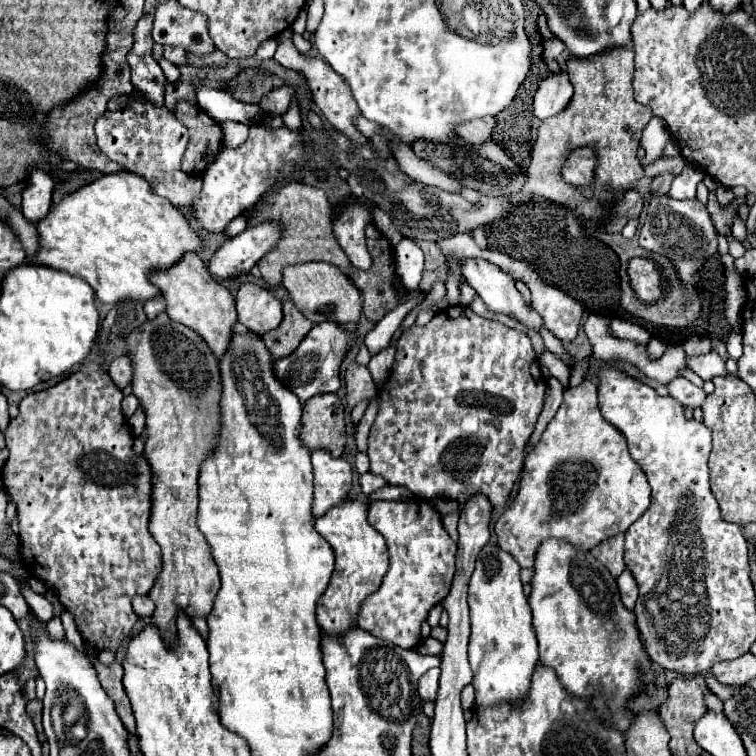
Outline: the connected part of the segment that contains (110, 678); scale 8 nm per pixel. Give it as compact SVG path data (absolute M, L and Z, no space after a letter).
M96 662L96 672L98 672L98 678L100 678L102 688L112 698L112 702L116 706L116 712L118 712L118 716L122 720L122 724L126 726L128 732L136 734L132 708L130 708L128 696L126 696L124 686L122 686L122 666L118 662L112 662L110 666L104 666L102 662Z

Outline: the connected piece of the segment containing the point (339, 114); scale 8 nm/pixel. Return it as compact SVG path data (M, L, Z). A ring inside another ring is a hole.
M288 28L286 32L280 34L280 44L278 44L278 50L276 50L276 54L274 54L276 62L280 62L284 68L296 70L298 74L304 76L304 80L306 80L306 84L308 84L312 96L314 96L316 106L320 108L320 112L324 114L324 118L326 118L326 122L328 122L330 126L334 126L336 130L344 132L344 134L350 136L354 142L364 144L366 138L360 136L360 134L356 132L354 124L352 124L354 116L358 116L360 112L358 112L358 104L356 104L356 100L354 100L354 96L352 96L352 92L350 92L350 86L348 86L346 80L344 80L340 74L336 74L334 68L330 68L330 64L326 64L324 60L314 58L314 56L304 56L304 54L300 54L300 52L294 48L294 44L292 44L292 34L294 34L292 28Z

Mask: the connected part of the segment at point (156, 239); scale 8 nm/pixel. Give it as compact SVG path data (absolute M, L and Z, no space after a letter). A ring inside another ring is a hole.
M128 170L104 174L66 194L36 224L36 230L40 248L26 260L84 278L96 298L106 304L122 298L146 302L158 296L160 292L148 282L148 274L170 268L186 252L198 252L200 246L198 236L178 208L156 196L142 176Z

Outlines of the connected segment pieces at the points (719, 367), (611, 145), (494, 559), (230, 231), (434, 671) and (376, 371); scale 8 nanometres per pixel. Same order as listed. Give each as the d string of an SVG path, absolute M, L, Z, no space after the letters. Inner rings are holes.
M708 352L704 356L692 356L692 358L686 356L686 368L698 374L702 380L710 380L712 376L718 376L718 374L720 376L728 374L724 360L716 352Z
M614 48L614 52L606 52L606 56L590 56L590 60L578 60L570 56L566 62L566 70L574 86L574 96L570 104L562 110L562 114L540 122L538 140L532 148L532 162L528 166L524 192L550 198L566 208L576 210L584 218L604 222L610 200L620 198L620 194L616 194L616 190L614 192L602 190L602 184L610 184L614 188L618 186L630 188L644 177L655 177L664 172L676 176L686 166L686 160L682 156L658 158L647 168L640 166L640 162L636 160L640 136L644 126L652 118L652 112L634 100L634 92L632 92L634 50L632 48ZM584 146L592 148L598 158L596 176L592 182L592 190L594 190L592 200L586 200L580 188L574 188L560 178L560 166L564 164L566 156L572 150Z
M488 542L478 554L476 570L468 586L468 604L472 622L468 660L474 672L472 686L476 688L476 704L494 706L502 700L522 700L538 664L538 642L532 626L532 610L522 592L520 566L494 542Z
M236 216L234 218L234 222L226 228L226 238L234 238L234 236L238 236L240 232L244 232L246 230L246 220L244 220L244 216Z
M430 668L418 684L418 694L422 702L434 702L438 694L438 682L440 682L440 668Z
M388 346L380 354L372 356L372 360L368 362L368 370L370 370L372 380L374 380L376 386L380 386L388 378L388 370L390 370L390 366L394 362L394 350L396 350L394 346Z

